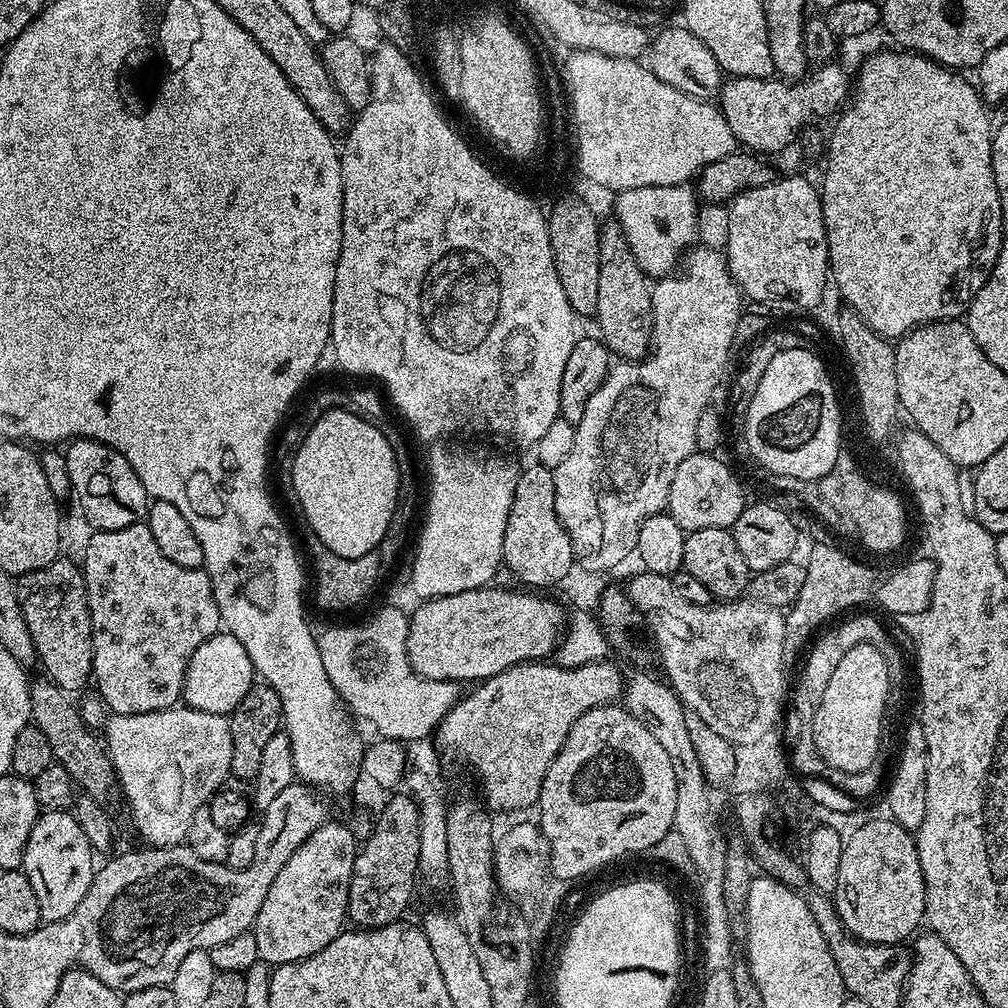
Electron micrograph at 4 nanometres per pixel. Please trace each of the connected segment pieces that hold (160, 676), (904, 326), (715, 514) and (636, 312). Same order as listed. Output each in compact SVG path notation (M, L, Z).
M147 523L122 530L91 533L84 548L82 571L88 591L92 619L92 674L105 709L117 716L157 712L171 708L184 691L184 672L202 642L221 631L218 602L214 602L212 583L204 568L187 568L170 562L154 542Z
M895 50L896 52L876 52L873 56L868 56L860 64L860 73L854 76L854 91L850 96L850 103L839 113L838 119L835 121L836 129L832 132L832 141L828 144L828 165L824 168L824 185L819 185L818 191L820 201L822 202L822 214L824 215L824 229L828 235L828 262L830 265L830 276L834 281L834 288L840 291L840 296L845 300L847 307L861 316L865 324L869 324L873 330L880 336L885 338L899 338L912 331L914 328L920 327L922 324L933 324L935 320L958 320L965 315L966 309L972 300L978 294L978 290L982 290L982 286L986 282L986 278L990 278L992 268L996 264L996 255L1000 252L1000 244L1002 243L1002 234L1006 230L1005 224L1002 222L1002 202L998 194L998 186L994 182L994 170L992 169L992 138L994 135L994 124L988 121L989 109L986 107L984 100L978 91L977 85L970 79L963 80L959 71L951 68L945 68L943 64L937 60L930 60L926 56L921 56L915 52L907 50Z
M694 451L678 462L678 470L674 470L666 512L686 534L707 528L731 529L732 524L738 522L738 514L742 514L746 507L744 488L739 478L732 473L731 466L723 464L718 457L716 454Z
M614 220L608 224L606 222L600 230L598 303L595 312L594 323L600 327L599 339L604 341L613 357L624 362L635 362L648 355L652 347L652 284L647 273L638 266L624 232Z

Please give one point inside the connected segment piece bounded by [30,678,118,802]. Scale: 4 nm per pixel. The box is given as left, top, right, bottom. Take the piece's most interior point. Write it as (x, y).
(73, 745)

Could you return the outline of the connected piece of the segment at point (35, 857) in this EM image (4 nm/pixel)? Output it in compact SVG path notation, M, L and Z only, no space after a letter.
M41 811L34 822L34 830L30 830L30 838L26 838L22 869L26 878L30 878L30 886L34 886L34 894L38 894L41 921L61 920L78 910L78 902L82 902L86 890L90 890L94 875L92 858L92 846L71 811Z

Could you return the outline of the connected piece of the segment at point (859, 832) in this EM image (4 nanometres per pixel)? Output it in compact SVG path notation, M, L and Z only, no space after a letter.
M868 820L861 828L856 828L844 841L842 863L838 865L838 882L834 899L836 909L842 918L844 927L865 944L895 944L911 937L924 919L924 879L922 866L918 862L915 835L904 828L897 820Z

